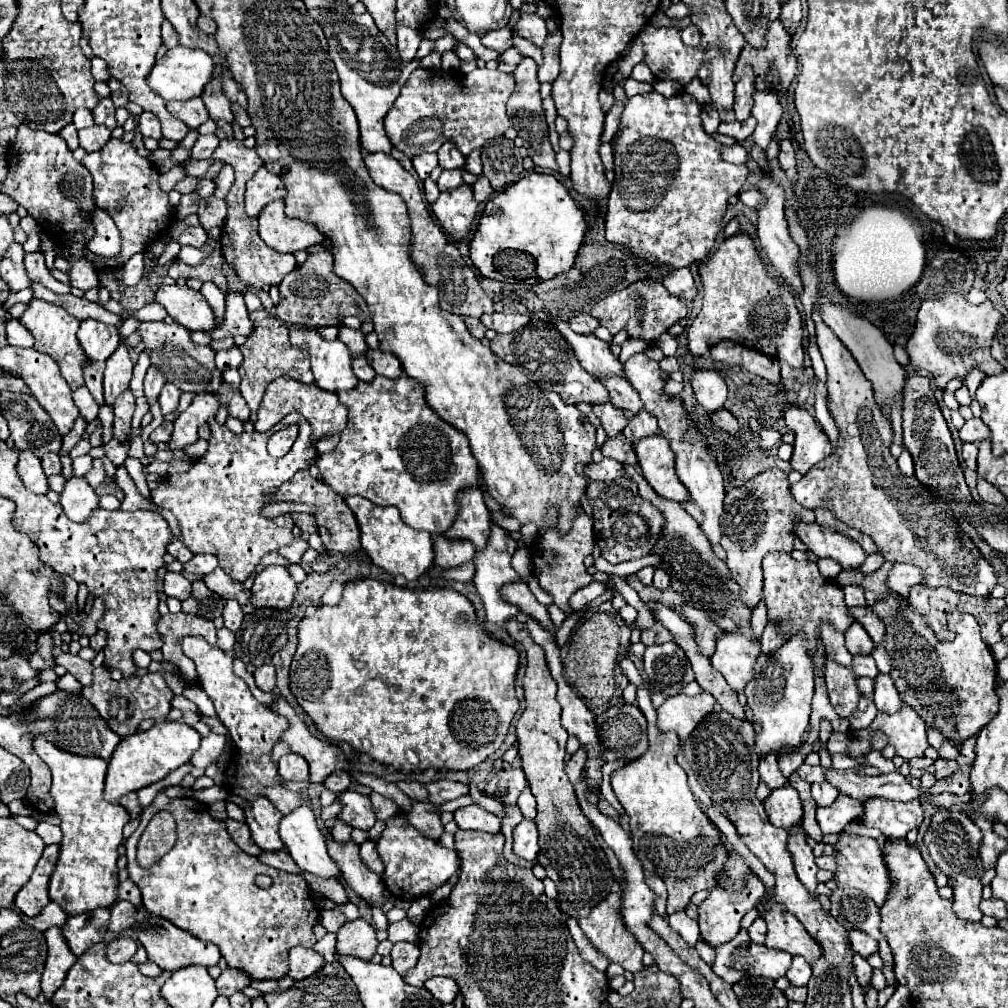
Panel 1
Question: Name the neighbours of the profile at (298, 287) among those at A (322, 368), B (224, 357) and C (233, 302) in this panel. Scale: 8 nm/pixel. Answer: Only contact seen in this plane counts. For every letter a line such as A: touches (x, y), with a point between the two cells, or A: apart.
A: touches (304, 327)
B: apart
C: apart

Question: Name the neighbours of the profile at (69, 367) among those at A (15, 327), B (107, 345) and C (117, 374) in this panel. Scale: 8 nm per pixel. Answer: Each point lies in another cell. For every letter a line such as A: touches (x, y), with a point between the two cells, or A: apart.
A: touches (28, 331)
B: touches (79, 341)
C: apart

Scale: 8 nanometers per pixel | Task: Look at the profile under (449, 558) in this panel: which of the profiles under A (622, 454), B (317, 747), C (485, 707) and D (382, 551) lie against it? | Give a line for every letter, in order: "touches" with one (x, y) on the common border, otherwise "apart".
A: apart
B: apart
C: apart
D: touches (433, 549)

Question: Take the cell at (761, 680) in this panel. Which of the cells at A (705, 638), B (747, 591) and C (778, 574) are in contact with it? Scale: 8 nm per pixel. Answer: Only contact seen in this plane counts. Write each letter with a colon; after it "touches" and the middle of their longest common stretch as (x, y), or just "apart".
A: apart
B: apart
C: touches (806, 639)

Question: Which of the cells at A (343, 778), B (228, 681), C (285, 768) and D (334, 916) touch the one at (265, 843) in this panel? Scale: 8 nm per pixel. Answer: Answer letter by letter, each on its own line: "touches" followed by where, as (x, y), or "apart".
A: apart
B: touches (270, 803)
C: apart
D: apart

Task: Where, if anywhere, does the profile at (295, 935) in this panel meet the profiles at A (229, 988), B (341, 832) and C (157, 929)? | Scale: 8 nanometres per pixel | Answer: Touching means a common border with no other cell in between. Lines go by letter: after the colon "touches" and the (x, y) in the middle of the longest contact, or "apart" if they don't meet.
A: touches (242, 971)
B: apart
C: touches (183, 929)

